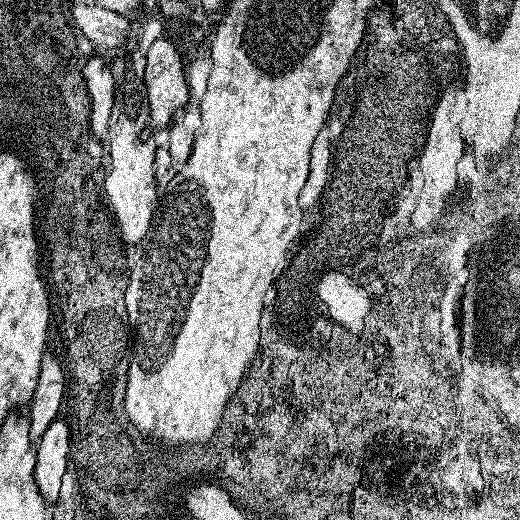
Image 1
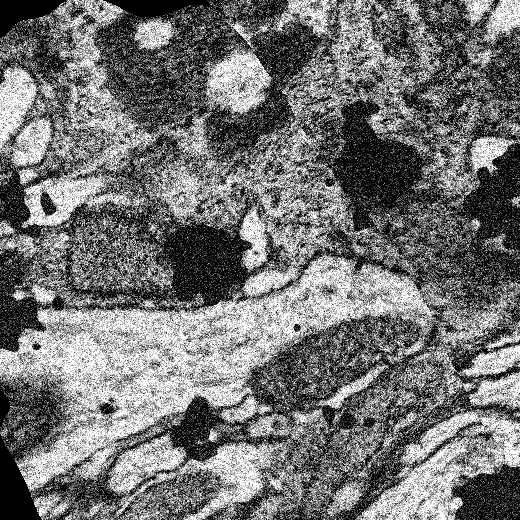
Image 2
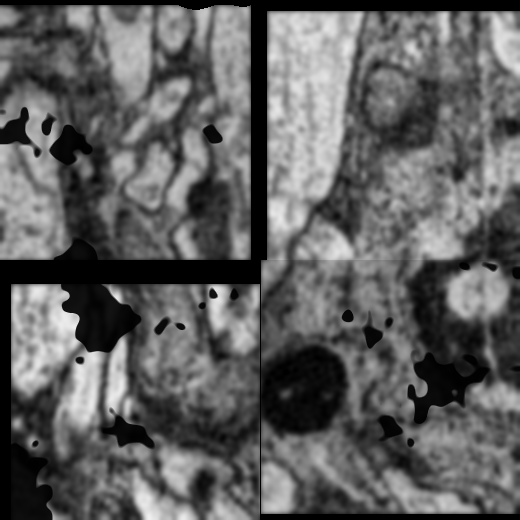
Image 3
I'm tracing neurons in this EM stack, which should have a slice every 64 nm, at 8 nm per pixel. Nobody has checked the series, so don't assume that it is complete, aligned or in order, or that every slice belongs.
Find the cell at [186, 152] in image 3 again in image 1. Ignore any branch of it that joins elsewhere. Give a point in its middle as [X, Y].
[181, 141]

